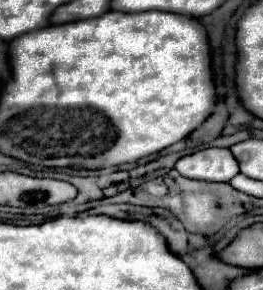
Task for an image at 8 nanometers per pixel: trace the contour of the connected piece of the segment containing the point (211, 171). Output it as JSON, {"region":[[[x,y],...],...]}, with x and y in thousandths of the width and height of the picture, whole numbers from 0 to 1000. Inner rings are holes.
{"region":[[[795,507],[688,541],[665,583],[719,617],[772,624],[878,624],[909,597],[909,569],[871,514]]]}

